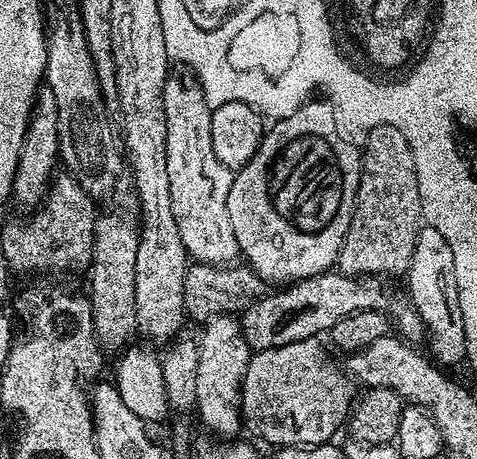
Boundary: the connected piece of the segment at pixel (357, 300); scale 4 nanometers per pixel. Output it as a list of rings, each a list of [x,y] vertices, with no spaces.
[[[337,270],[295,280],[281,290],[274,290],[278,292],[271,291],[261,300],[249,304],[240,316],[242,333],[251,350],[263,352],[276,346],[288,346],[292,342],[321,337],[329,333],[330,328],[340,322],[340,318],[348,318],[348,314],[360,310],[376,310],[386,315],[393,331],[406,343],[421,345],[421,340],[423,343],[426,336],[426,327],[416,306],[401,287],[393,288],[389,282],[391,283],[389,279],[381,275],[346,276]]]

